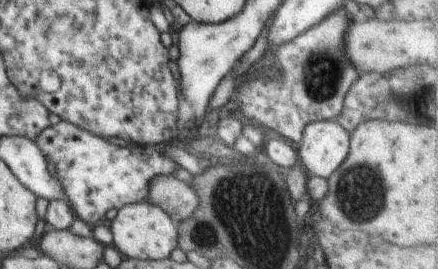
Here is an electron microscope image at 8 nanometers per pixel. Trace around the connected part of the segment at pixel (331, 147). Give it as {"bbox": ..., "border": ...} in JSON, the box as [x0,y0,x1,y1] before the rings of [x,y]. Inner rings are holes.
{"bbox":[296,120,350,179],"border":[[[337,120],[309,123],[301,144],[296,146],[299,163],[309,176],[327,179],[347,158],[350,140],[350,133]]]}

